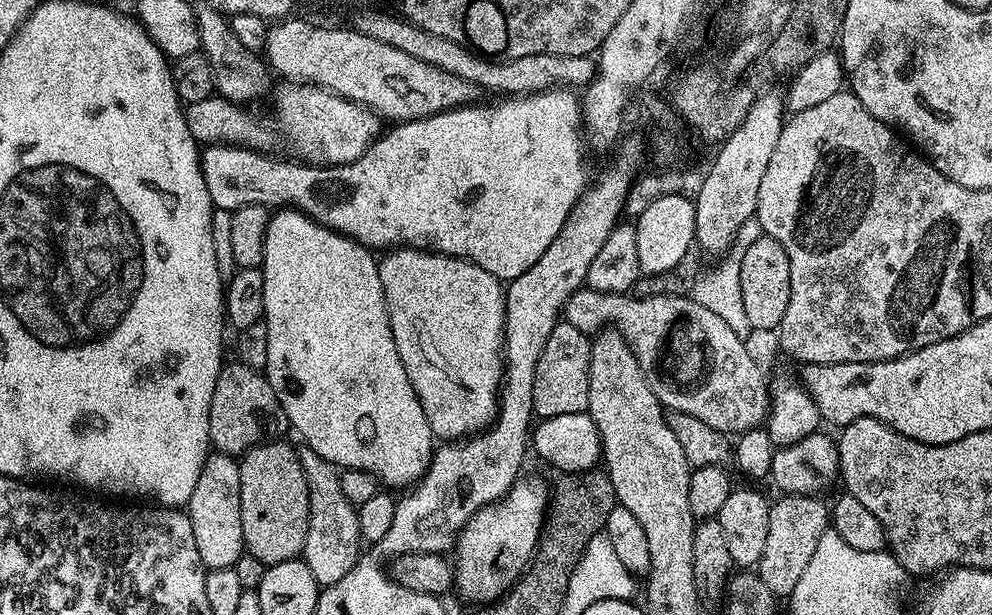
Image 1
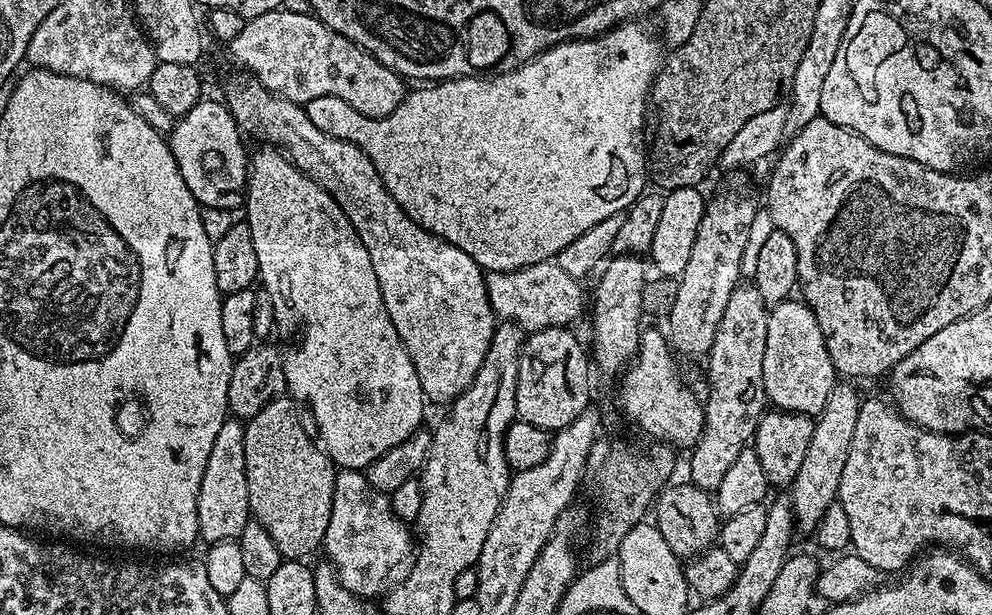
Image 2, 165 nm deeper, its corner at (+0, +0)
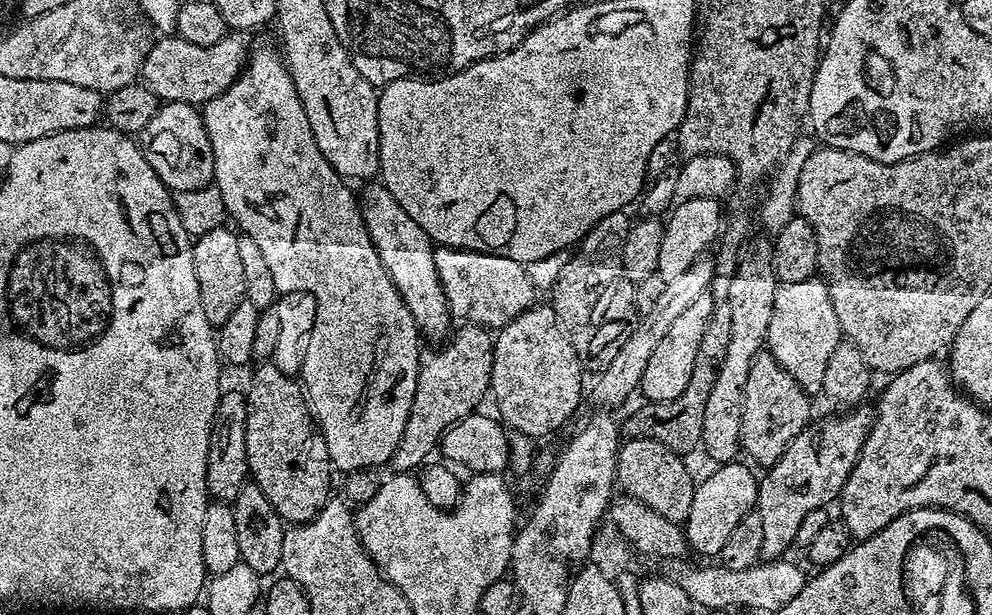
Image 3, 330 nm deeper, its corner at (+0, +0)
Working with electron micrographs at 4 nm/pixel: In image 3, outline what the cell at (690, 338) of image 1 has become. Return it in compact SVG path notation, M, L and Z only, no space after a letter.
M440 246L434 254L434 266L438 270L448 308L453 317L464 324L499 330L537 303L538 289L530 278L529 269L514 258Z

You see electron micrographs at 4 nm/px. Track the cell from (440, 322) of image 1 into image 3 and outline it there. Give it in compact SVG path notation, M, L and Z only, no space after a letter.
M372 182L365 188L368 189L364 193L361 191L358 196L360 213L370 234L370 242L374 242L378 258L382 258L382 266L386 266L398 294L402 294L402 302L406 302L421 337L428 339L429 336L436 340L432 342L443 341L453 327L454 317L434 266L434 241L426 234L426 230L422 230L422 226L418 226L418 222L414 222L414 218L410 218L410 214L406 214L406 210L402 210L385 184Z

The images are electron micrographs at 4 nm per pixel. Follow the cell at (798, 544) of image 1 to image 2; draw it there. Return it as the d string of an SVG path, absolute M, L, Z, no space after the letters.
M837 382L826 398L826 406L814 417L816 425L810 437L810 446L806 449L806 458L802 467L790 485L790 503L792 518L797 529L808 534L815 533L822 514L837 503L842 482L842 469L846 466L846 457L850 454L850 442L854 438L854 429L858 423L858 410L862 396L856 393L852 382Z

